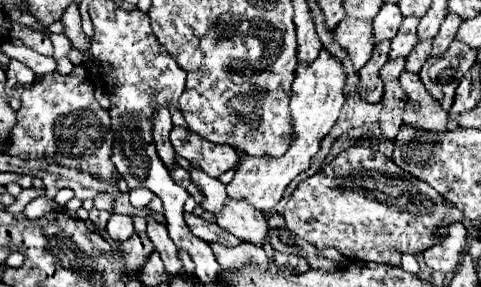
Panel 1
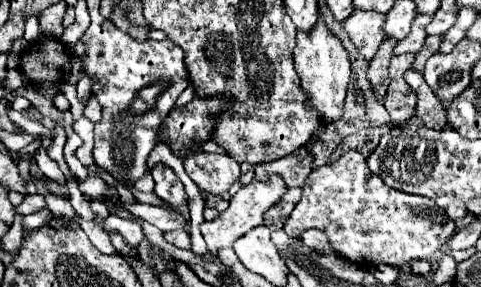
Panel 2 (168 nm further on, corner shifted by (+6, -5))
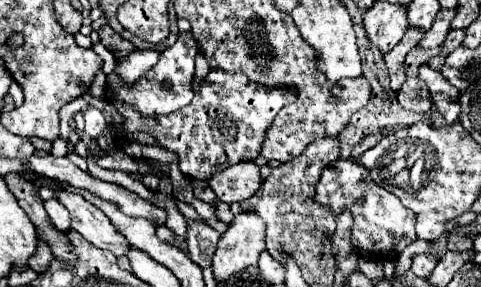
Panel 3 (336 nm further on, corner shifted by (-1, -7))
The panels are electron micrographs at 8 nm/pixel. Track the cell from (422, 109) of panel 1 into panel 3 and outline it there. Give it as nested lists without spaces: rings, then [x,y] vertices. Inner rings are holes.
[[[428,65],[420,67],[420,79],[424,79],[428,89],[430,89],[434,109],[440,111],[448,123],[454,123],[458,119],[458,115],[460,115],[458,89],[452,87],[448,83],[448,79],[440,71],[434,71]]]

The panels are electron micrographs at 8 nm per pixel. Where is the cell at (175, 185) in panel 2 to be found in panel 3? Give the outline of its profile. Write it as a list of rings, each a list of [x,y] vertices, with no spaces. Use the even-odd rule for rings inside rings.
[[[188,221],[188,235],[186,235],[188,255],[200,269],[206,269],[212,265],[212,255],[216,251],[218,239],[220,239],[220,233],[216,233],[206,223]]]

